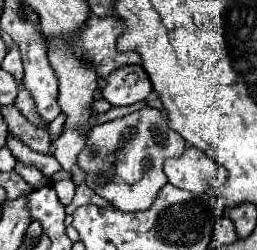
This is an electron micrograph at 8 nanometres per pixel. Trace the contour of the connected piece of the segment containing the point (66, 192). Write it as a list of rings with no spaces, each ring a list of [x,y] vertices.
[[[65,179],[65,181],[57,181],[53,183],[55,191],[57,191],[57,197],[63,205],[69,205],[73,201],[73,195],[75,195],[75,185],[71,179]]]

